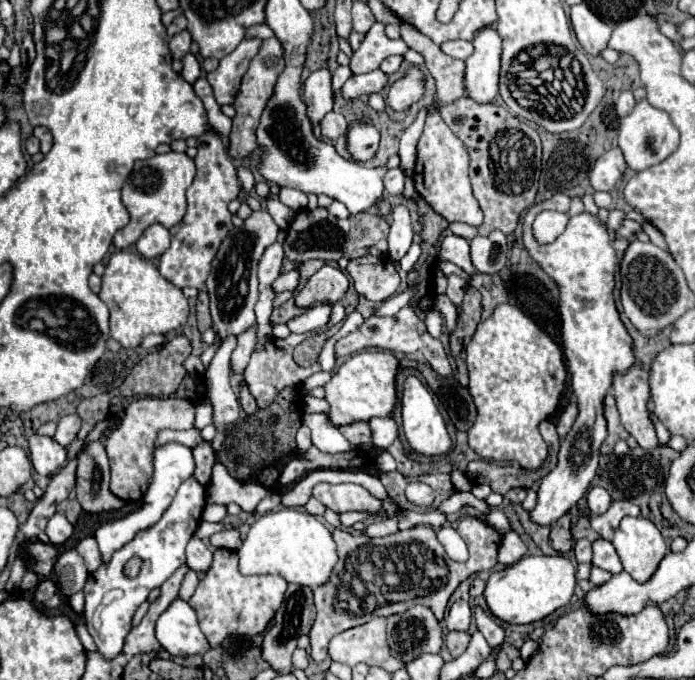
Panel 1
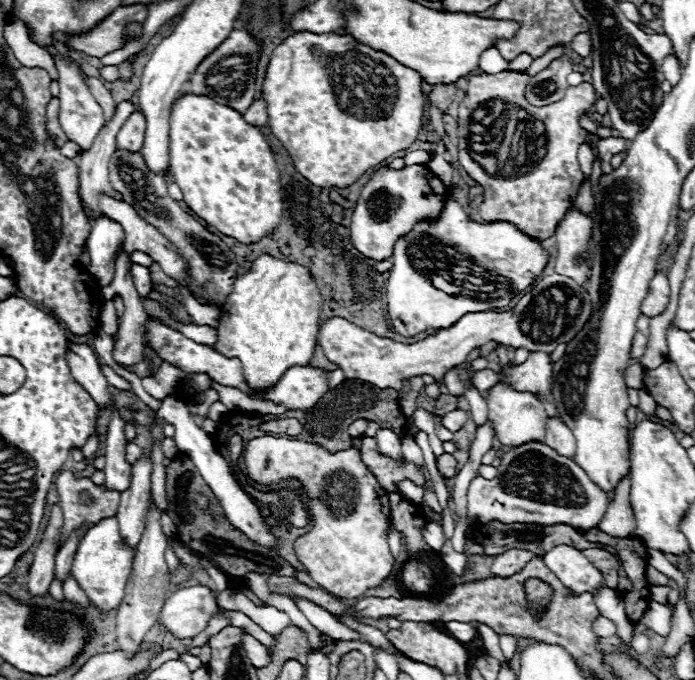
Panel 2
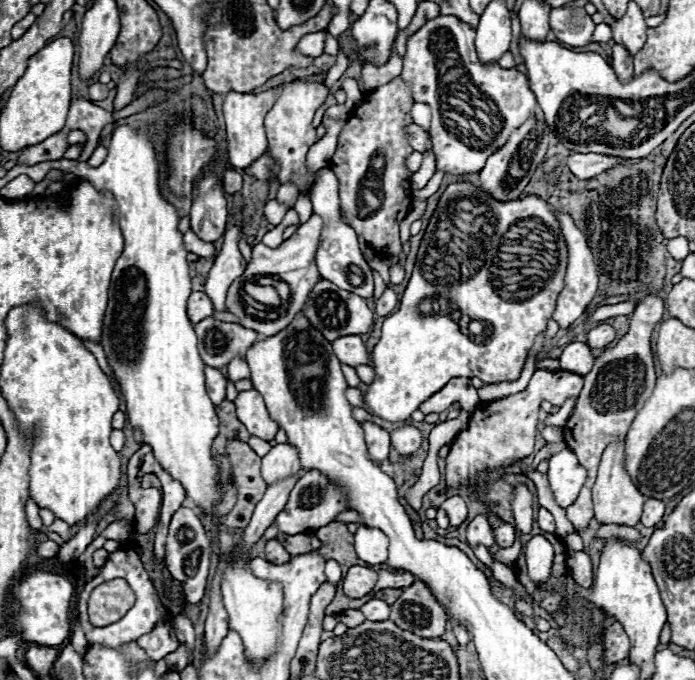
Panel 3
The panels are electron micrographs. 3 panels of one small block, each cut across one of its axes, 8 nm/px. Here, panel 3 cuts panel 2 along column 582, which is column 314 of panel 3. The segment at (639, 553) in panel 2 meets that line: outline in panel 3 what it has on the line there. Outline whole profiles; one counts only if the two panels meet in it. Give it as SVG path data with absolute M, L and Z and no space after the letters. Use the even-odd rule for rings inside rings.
M330 522L322 528L318 528L314 532L314 536L318 536L318 540L324 542L326 552L330 559L334 559L341 567L342 575L346 575L350 566L358 566L362 564L358 560L358 556L354 554L354 546L352 546L352 534L346 530L346 524L342 522Z

